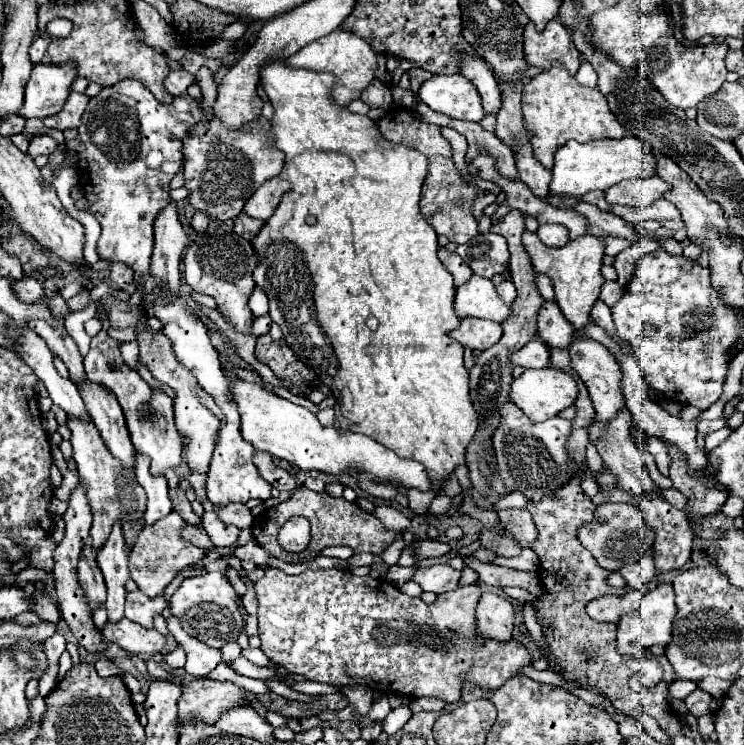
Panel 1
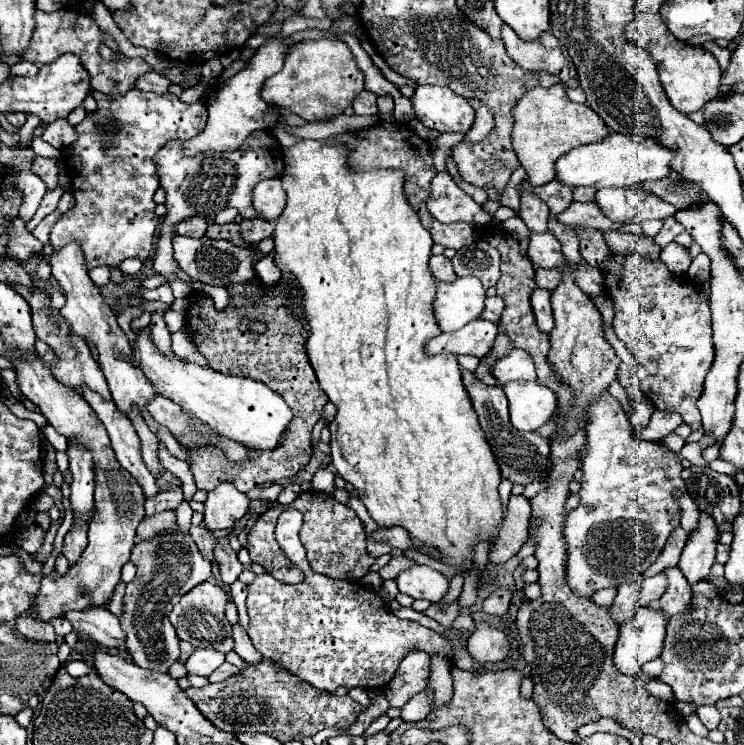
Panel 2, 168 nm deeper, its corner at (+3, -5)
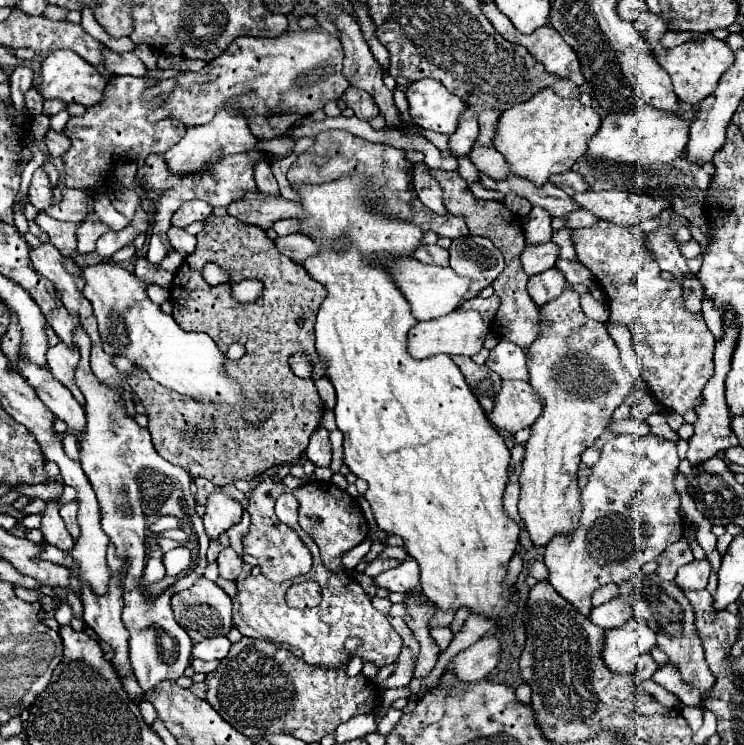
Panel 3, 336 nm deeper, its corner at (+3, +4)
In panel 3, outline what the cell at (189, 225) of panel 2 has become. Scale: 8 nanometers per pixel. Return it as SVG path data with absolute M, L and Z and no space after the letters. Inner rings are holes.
M203 200L185 202L185 204L173 214L173 226L185 228L185 226L191 224L191 222L205 220L205 218L211 214L211 210L213 210L213 208L207 206L207 202L203 202Z

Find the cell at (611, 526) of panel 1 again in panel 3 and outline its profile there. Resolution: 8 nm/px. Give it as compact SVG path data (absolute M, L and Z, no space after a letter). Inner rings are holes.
M653 434L635 436L619 435L601 448L599 462L591 468L587 476L587 486L581 490L581 518L575 532L555 536L545 546L543 562L549 568L551 586L569 600L581 614L591 612L591 594L607 582L623 582L637 574L645 562L653 562L669 544L681 540L683 536L683 516L681 516L681 494L675 490L675 476L679 474L677 446Z

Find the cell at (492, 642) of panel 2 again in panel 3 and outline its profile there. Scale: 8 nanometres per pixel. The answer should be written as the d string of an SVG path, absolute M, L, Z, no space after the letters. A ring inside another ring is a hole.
M483 636L467 650L459 652L447 670L455 672L463 682L483 680L501 660L501 642L497 636Z

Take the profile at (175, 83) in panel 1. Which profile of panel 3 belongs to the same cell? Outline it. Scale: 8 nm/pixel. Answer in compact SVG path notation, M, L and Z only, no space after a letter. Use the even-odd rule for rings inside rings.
M105 50L105 66L117 74L117 76L145 76L147 74L147 66L131 52L123 52L123 54L115 54L111 50Z

